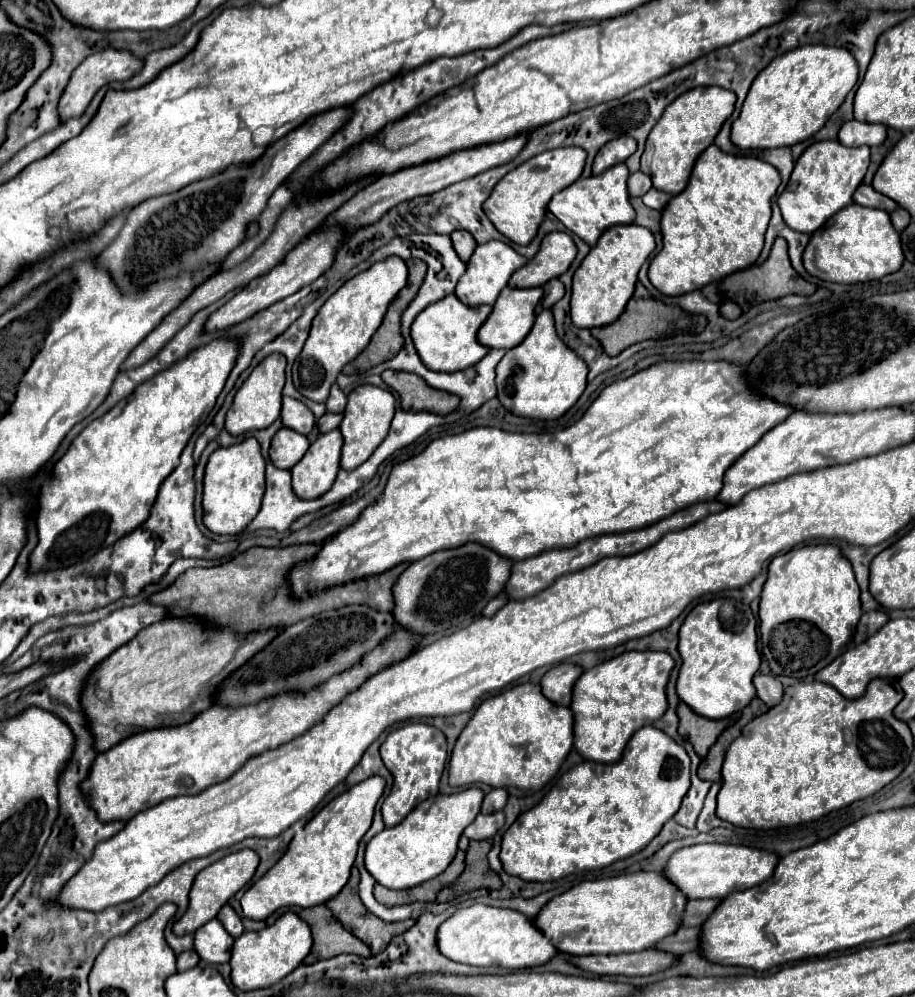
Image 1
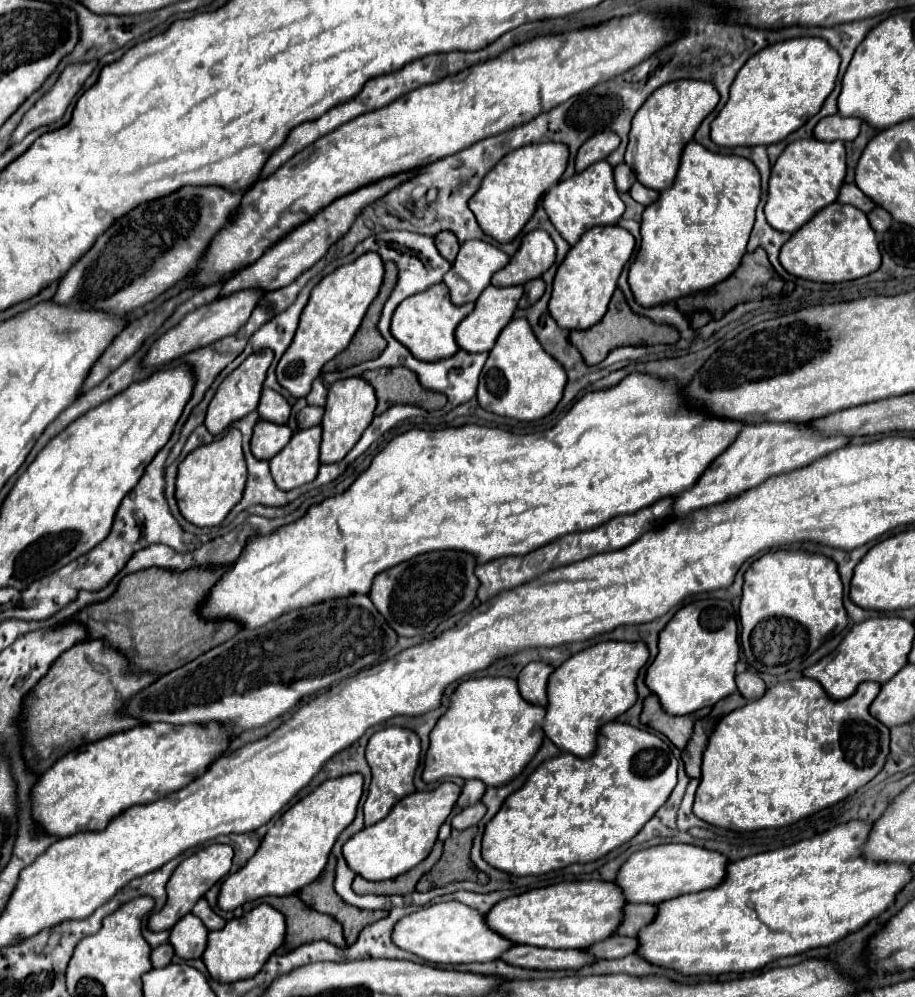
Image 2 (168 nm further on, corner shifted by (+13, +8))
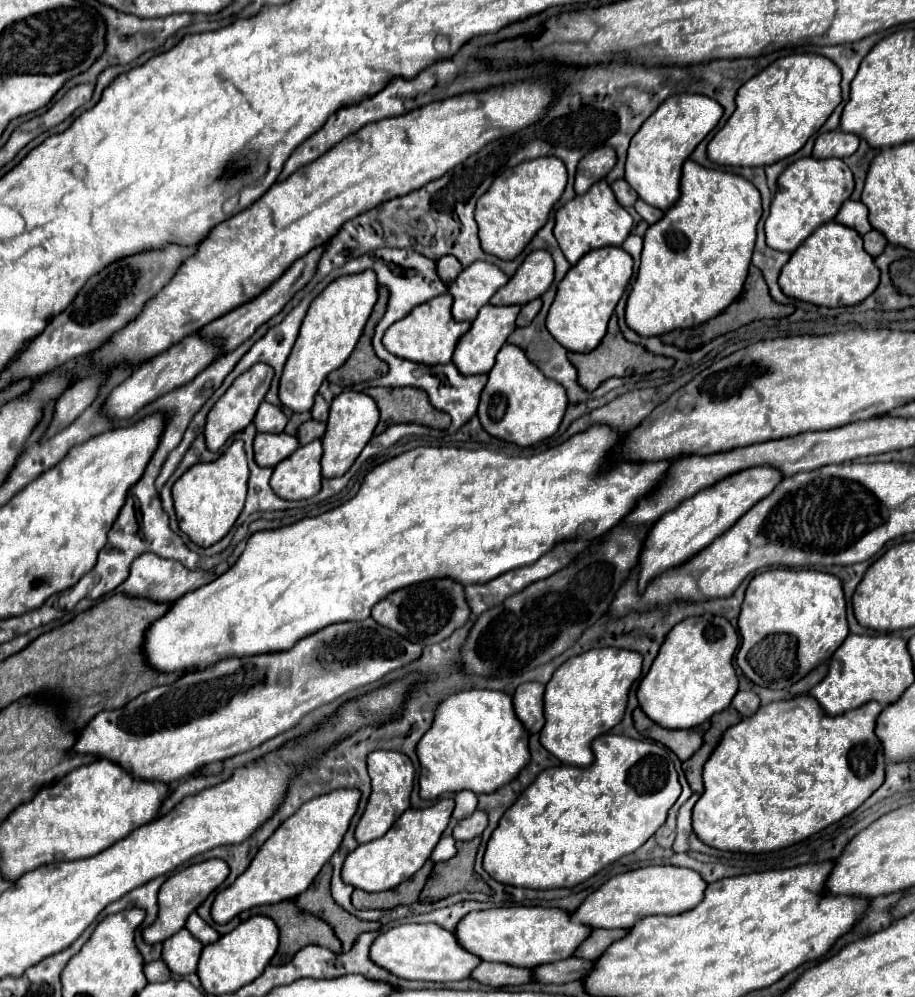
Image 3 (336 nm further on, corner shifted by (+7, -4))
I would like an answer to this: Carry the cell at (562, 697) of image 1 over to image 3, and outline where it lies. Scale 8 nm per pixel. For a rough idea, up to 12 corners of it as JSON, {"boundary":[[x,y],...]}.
{"boundary":[[544,685],[514,693],[518,719],[530,733],[544,727]]}

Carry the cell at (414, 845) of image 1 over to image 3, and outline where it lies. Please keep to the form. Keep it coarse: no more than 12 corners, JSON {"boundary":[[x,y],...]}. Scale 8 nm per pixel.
{"boundary":[[454,799],[408,809],[344,861],[342,879],[388,891],[430,859]]}

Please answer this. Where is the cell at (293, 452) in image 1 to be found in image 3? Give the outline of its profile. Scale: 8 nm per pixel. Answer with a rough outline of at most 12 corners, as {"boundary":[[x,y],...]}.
{"boundary":[[258,433],[254,459],[276,467],[298,447],[288,433]]}

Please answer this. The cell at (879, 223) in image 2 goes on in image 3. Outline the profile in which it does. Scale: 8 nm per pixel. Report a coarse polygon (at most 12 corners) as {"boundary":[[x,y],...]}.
{"boundary":[[876,229],[864,235],[864,249],[872,257],[884,251],[886,237]]}

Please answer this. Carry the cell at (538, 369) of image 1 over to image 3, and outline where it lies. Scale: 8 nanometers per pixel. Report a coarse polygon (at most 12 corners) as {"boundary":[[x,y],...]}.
{"boundary":[[520,347],[488,373],[478,417],[528,447],[558,431],[568,397]]}

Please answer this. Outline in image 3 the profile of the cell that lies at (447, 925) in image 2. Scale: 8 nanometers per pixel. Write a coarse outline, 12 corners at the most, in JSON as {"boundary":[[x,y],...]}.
{"boundary":[[436,923],[382,933],[370,957],[402,979],[462,981],[482,963]]}

